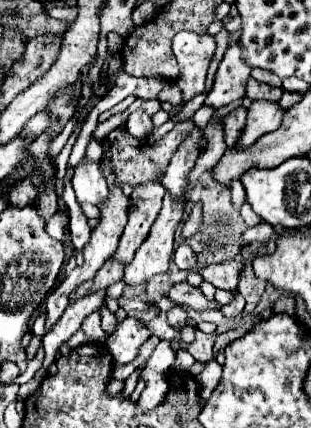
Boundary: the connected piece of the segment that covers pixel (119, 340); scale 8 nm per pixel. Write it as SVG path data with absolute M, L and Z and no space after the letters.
M127 316L125 322L107 338L105 346L117 364L129 364L137 358L141 344L149 338L149 330L135 316Z

